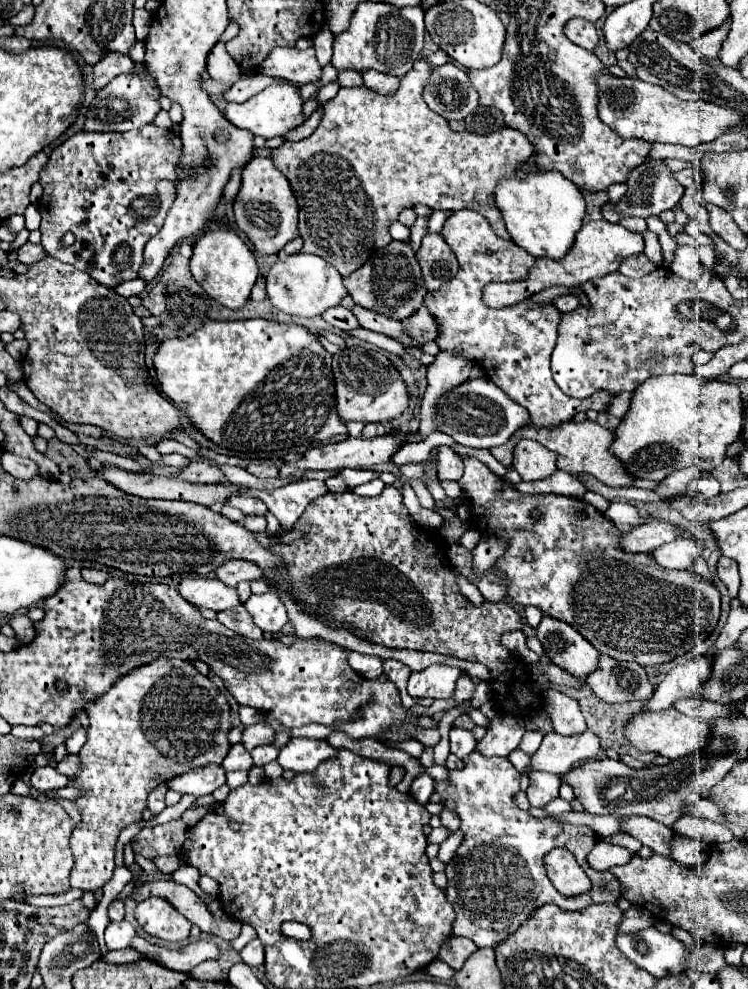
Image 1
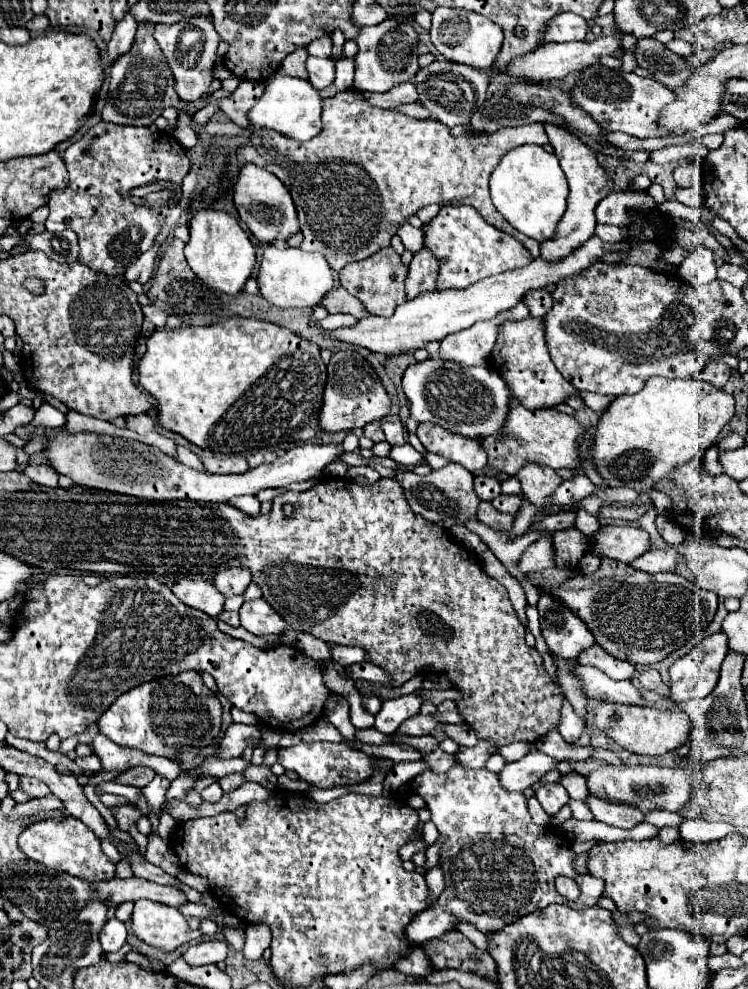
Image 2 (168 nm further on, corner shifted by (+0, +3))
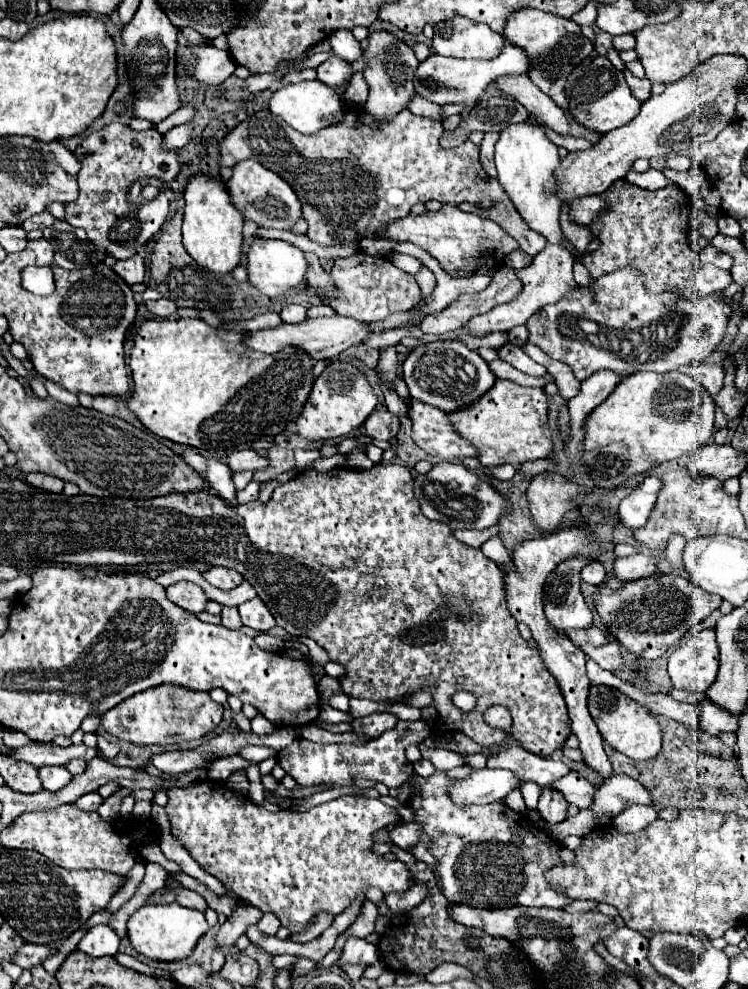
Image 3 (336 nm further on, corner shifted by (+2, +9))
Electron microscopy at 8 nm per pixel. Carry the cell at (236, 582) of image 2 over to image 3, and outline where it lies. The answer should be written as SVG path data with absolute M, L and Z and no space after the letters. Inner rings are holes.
M213 566L209 568L207 572L203 572L203 578L219 588L219 590L233 590L237 588L241 582L243 582L243 576L237 572L237 570L229 570L229 568L219 568L219 566Z

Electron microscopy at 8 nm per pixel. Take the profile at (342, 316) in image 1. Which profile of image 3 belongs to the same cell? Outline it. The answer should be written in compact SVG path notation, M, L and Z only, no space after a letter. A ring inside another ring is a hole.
M297 304L287 305L280 312L282 320L286 323L299 323L307 318L307 308Z

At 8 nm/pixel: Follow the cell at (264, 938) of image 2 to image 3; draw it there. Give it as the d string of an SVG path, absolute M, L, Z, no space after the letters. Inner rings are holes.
M263 914L261 916L261 920L257 922L257 928L259 928L259 932L263 932L265 936L275 936L275 932L279 930L279 920L277 920L277 916L275 914Z

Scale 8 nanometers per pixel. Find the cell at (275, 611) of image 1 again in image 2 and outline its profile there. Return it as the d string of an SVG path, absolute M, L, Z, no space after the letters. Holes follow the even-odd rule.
M261 598L245 602L239 608L239 616L241 616L241 626L255 636L281 634L287 628L283 618L279 618L279 614L275 614L275 610L271 610L271 606L267 606L267 602L263 602Z

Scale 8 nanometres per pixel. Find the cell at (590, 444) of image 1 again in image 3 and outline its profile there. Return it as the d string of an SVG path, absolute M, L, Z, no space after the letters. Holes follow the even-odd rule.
M497 380L491 392L481 396L477 404L471 404L465 412L453 412L449 418L455 430L477 446L479 462L485 468L501 464L519 466L527 460L547 458L553 452L549 400L543 388L525 388L509 380Z

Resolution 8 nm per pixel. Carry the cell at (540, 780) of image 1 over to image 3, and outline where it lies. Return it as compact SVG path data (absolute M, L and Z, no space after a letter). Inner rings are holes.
M551 786L543 788L537 808L549 824L557 824L557 822L563 822L567 818L567 814L565 814L567 812L567 800L561 796L561 792L557 792Z

